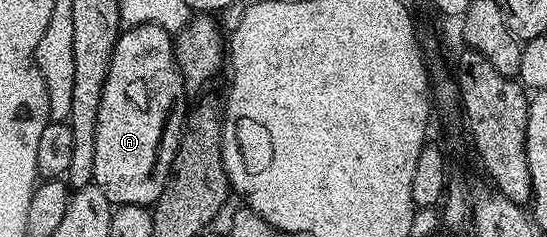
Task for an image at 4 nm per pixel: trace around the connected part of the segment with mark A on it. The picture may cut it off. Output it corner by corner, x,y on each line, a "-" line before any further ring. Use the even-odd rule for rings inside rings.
155,23
140,24
123,29
114,46
112,60
108,64
108,76
104,80
104,92
100,96
100,112
96,112
96,164
93,185
108,196
115,207
153,207
158,200
159,179
152,173
155,142
158,142
162,118
178,90
178,77
170,61
171,33

